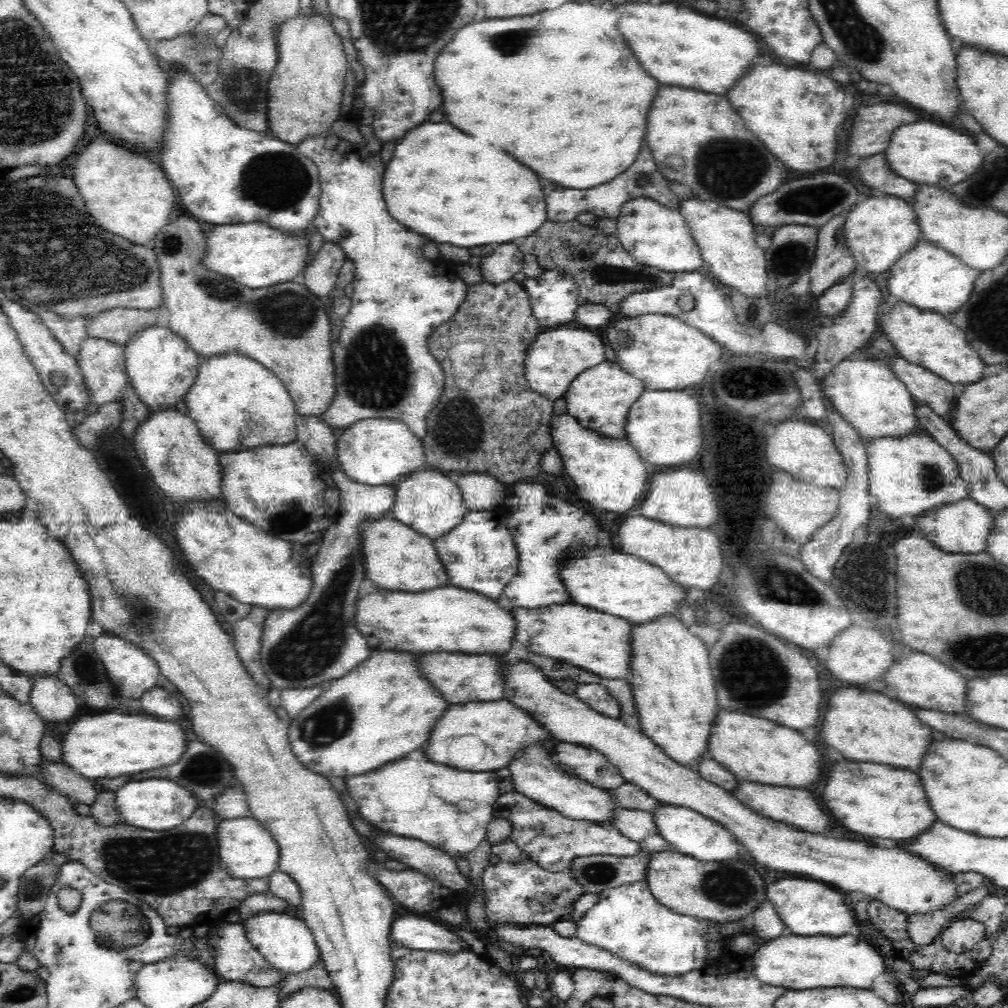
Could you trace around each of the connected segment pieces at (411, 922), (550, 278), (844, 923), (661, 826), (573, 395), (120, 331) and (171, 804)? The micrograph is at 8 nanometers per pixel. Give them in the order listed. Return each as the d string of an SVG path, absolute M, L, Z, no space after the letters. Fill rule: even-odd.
M416 915L394 919L391 940L408 948L428 952L458 954L472 951L470 944L462 936L455 934L452 928Z
M545 272L541 279L526 279L521 286L528 293L534 316L543 329L574 325L577 286L556 272Z
M784 878L768 886L767 900L782 922L800 936L844 936L851 926L858 924L853 910L846 904L846 898L839 890L823 882Z
M660 802L654 806L654 810L651 810L650 814L656 833L675 851L683 855L706 861L728 860L737 855L740 844L736 838L722 824L695 812L692 808Z
M604 359L576 374L563 397L567 412L576 417L582 426L601 432L604 436L625 438L626 412L644 389L643 382L627 373L615 360Z
M115 307L88 318L84 329L86 337L106 340L116 345L126 343L138 328L163 317L159 312Z
M150 778L142 782L128 782L115 792L115 804L122 821L145 830L170 830L187 820L201 806L188 790L164 778Z

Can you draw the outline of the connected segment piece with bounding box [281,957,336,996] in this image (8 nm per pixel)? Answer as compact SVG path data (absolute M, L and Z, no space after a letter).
M320 957L314 964L312 964L312 966L310 966L310 968L306 968L306 970L294 974L290 973L285 978L281 996L284 996L286 992L294 992L294 990L308 986L330 991L332 995L336 996L334 983Z

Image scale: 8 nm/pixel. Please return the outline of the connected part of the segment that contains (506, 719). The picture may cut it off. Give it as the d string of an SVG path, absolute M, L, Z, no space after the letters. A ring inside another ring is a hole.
M504 699L489 703L447 705L442 718L434 724L430 738L421 751L433 764L469 772L491 772L505 768L524 744L540 742L547 734L520 709Z

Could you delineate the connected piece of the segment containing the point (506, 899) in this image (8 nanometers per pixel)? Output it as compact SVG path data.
M525 855L521 861L500 861L488 865L480 874L480 889L483 890L488 922L510 922L528 927L530 924L554 925L559 920L569 918L574 902L588 893L584 885L578 883L571 864L552 874L540 862Z

